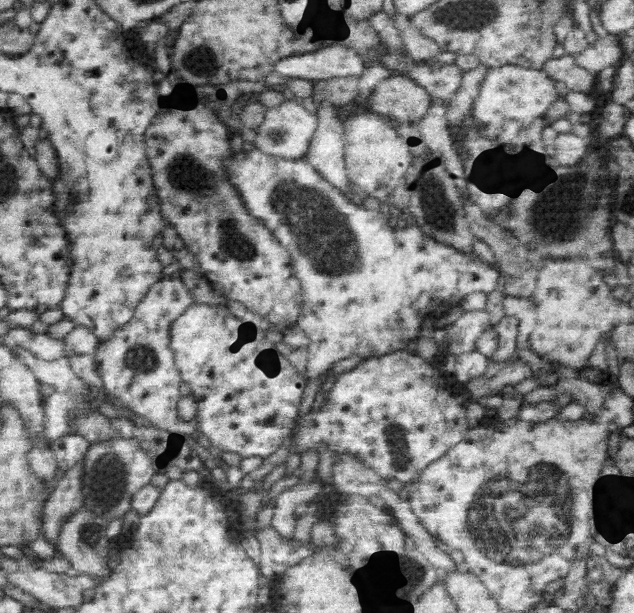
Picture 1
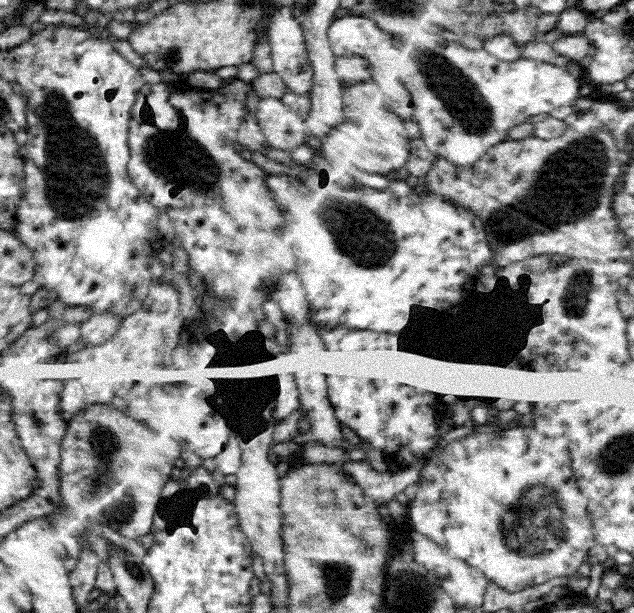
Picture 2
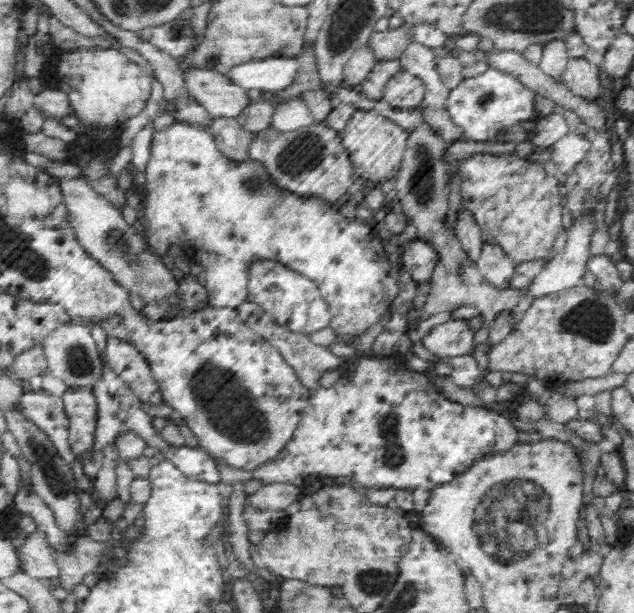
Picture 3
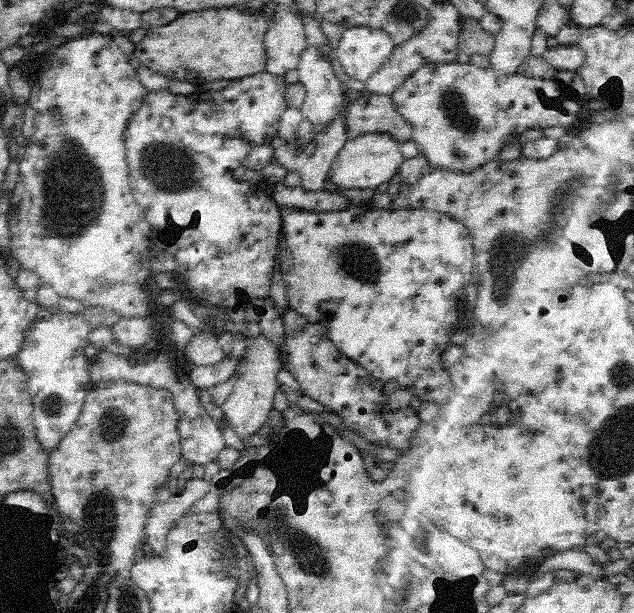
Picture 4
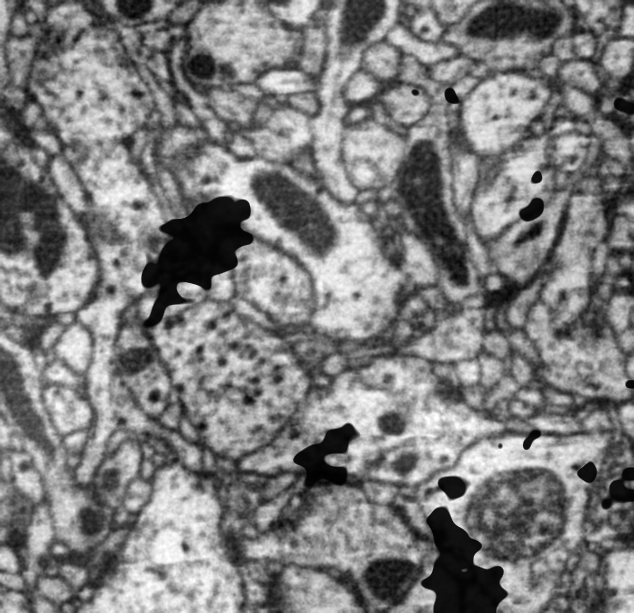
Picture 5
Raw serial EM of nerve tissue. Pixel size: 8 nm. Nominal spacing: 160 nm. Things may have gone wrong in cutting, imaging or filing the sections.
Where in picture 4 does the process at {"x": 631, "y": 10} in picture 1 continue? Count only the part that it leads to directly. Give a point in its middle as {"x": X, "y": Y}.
{"x": 588, "y": 10}

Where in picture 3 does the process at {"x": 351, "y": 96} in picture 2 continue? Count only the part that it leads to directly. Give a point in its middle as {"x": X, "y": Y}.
{"x": 405, "y": 91}

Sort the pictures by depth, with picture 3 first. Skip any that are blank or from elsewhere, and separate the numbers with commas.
3, 5, 1, 2, 4

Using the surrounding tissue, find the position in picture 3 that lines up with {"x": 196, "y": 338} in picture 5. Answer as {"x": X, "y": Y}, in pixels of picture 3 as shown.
{"x": 198, "y": 342}

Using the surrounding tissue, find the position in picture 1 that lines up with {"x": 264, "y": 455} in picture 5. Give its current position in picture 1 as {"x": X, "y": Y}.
{"x": 270, "y": 461}

